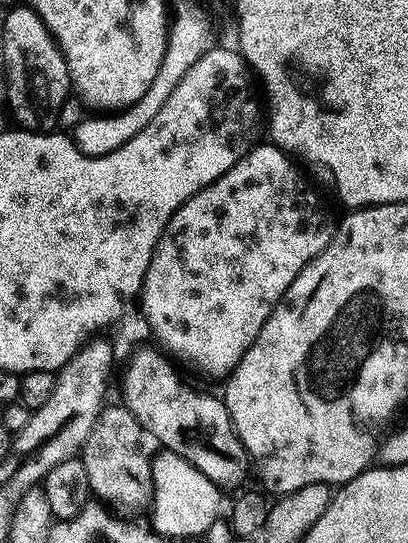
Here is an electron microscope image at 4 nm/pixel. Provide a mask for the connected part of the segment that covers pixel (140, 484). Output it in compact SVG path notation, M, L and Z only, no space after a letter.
M106 406L94 426L93 433L81 452L89 476L92 494L123 517L139 517L152 508L155 499L153 462L145 453L143 426L126 406Z

